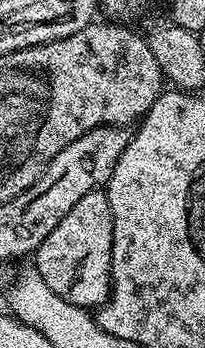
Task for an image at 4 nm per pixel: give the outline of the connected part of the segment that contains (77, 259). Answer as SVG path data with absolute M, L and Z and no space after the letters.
M102 188L81 195L81 200L45 235L33 254L33 264L41 279L61 299L88 311L98 310L111 295L111 252L113 251L113 215Z

